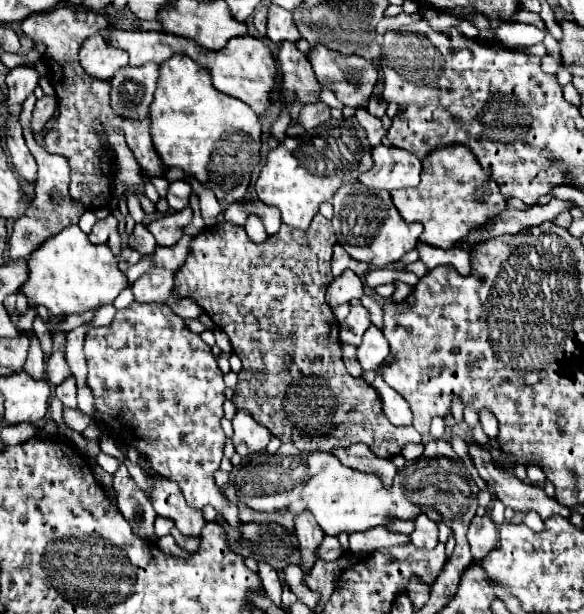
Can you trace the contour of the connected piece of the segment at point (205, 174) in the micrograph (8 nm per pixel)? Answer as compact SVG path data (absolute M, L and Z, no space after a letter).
M186 54L172 56L172 60L160 64L160 76L156 82L154 100L150 104L150 120L154 148L166 166L182 168L200 184L210 186L224 208L246 198L252 170L260 162L260 120L242 100L216 92L216 88L212 88L212 82L208 80L208 72L204 72L204 68L200 68L200 64L190 60Z

